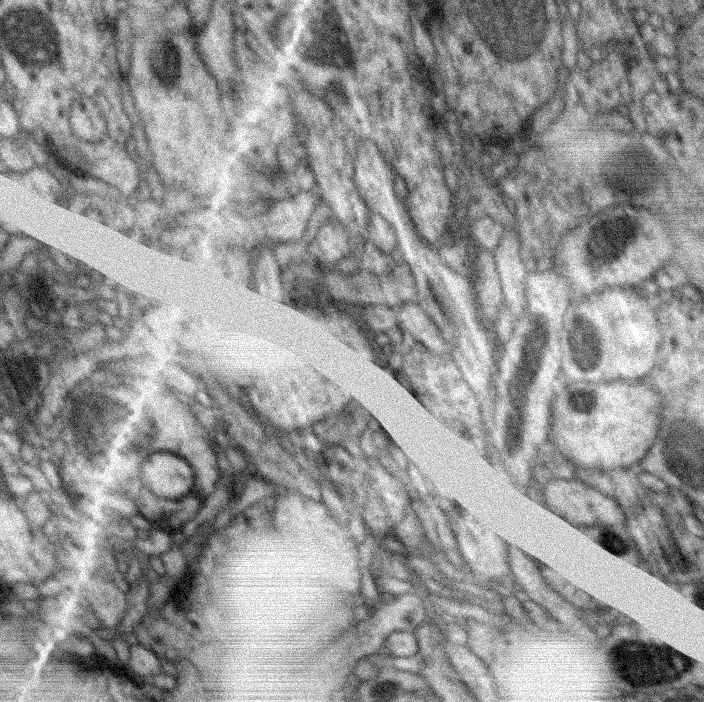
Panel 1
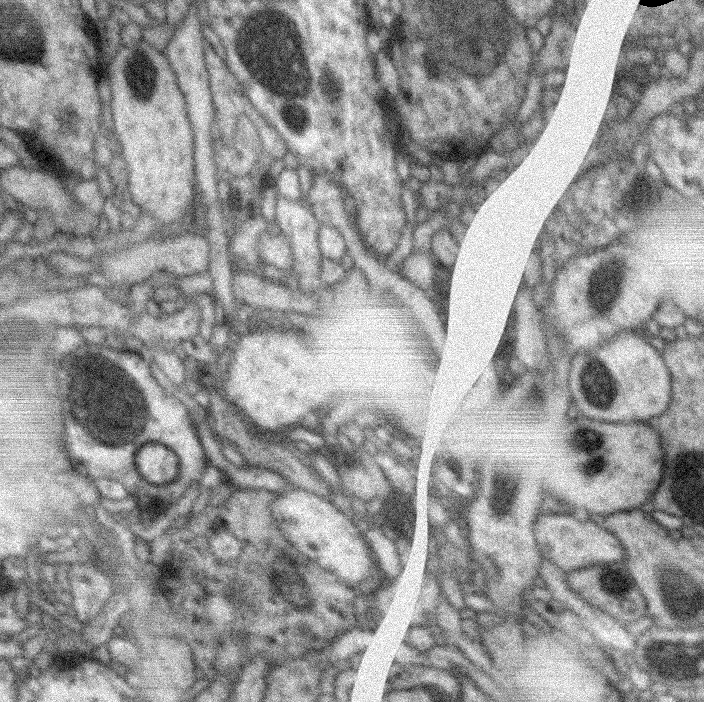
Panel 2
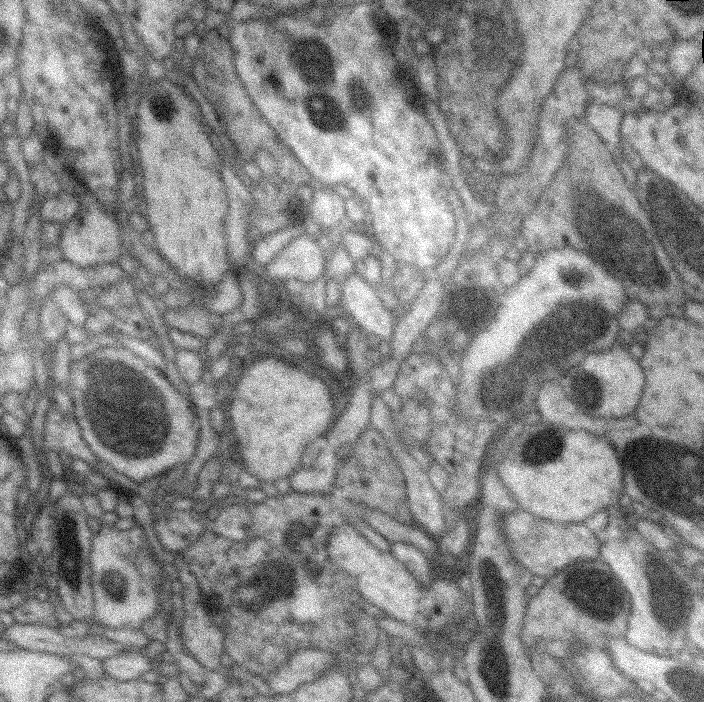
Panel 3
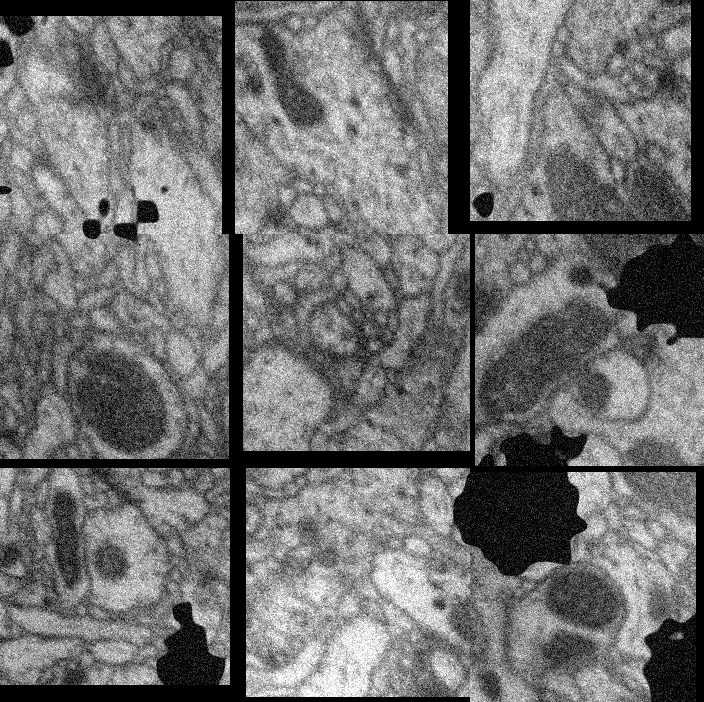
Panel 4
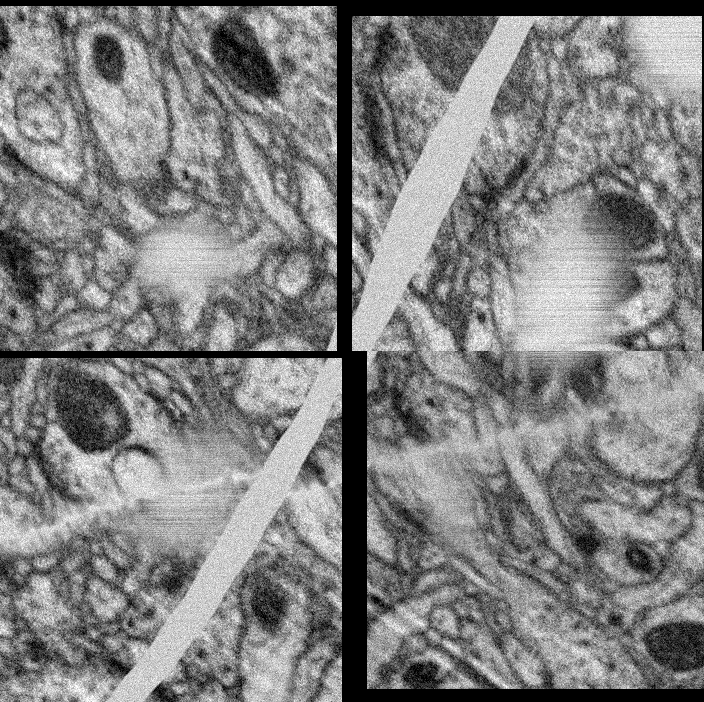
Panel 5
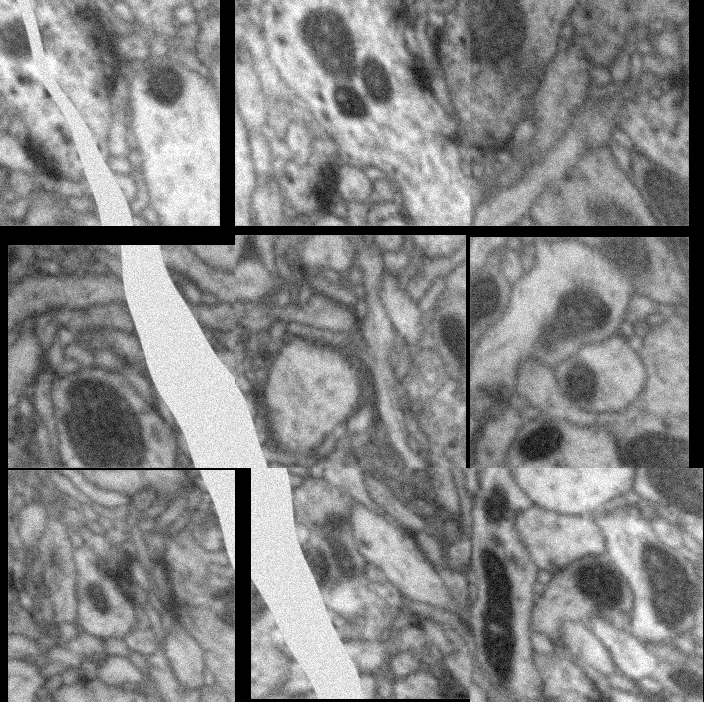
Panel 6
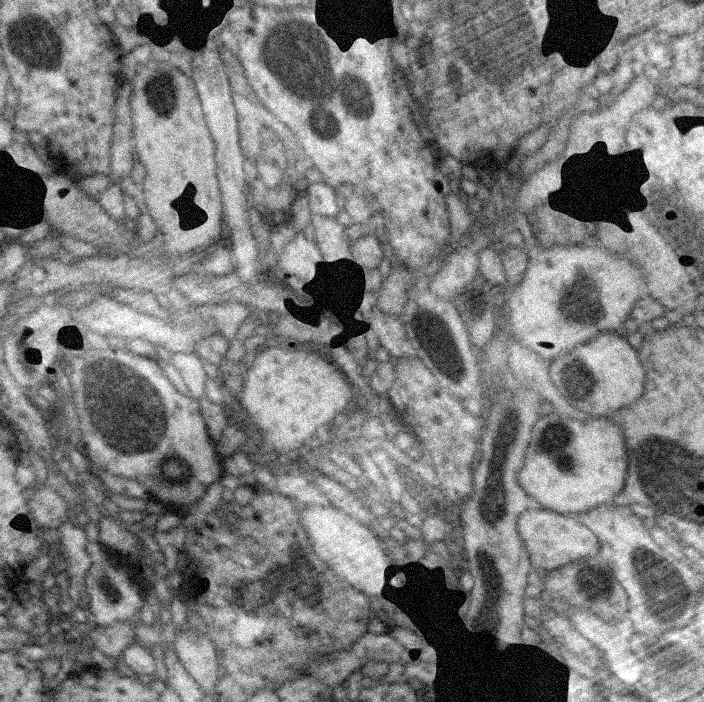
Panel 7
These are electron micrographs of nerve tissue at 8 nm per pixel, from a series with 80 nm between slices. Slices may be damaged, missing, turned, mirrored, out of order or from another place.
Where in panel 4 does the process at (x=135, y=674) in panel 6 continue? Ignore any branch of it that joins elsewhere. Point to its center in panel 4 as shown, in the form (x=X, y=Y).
(x=108, y=653)

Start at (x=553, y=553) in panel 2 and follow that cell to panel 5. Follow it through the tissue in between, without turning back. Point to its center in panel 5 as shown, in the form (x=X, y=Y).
(x=666, y=523)

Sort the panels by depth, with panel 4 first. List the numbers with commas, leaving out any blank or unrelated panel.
4, 3, 6, 7, 2, 1, 5

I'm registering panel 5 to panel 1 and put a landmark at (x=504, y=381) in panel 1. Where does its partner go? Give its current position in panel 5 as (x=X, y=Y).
(x=508, y=408)

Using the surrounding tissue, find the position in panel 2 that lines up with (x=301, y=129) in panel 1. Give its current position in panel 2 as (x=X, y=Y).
(x=256, y=155)

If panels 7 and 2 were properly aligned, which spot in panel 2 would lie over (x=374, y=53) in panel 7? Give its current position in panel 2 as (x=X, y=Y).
(x=350, y=45)

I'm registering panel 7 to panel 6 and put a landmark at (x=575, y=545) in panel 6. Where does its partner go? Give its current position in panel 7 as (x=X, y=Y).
(x=569, y=549)

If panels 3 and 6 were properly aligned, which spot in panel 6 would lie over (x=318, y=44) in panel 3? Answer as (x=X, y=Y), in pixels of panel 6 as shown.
(x=341, y=27)

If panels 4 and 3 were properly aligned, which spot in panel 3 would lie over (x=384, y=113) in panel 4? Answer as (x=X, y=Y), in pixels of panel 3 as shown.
(x=405, y=112)

